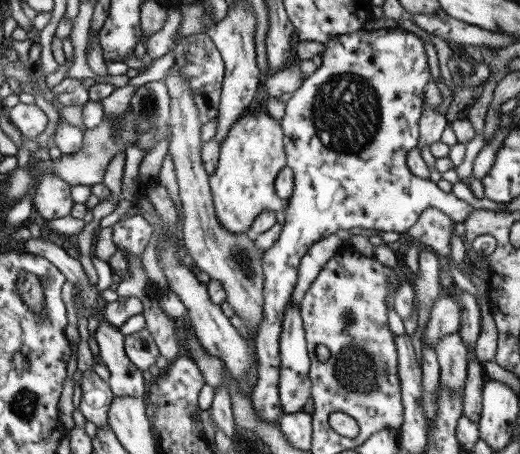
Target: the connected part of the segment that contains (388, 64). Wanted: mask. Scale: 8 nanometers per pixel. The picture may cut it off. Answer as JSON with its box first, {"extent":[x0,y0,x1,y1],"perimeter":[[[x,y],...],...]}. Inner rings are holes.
{"extent":[250,28,473,424],"perimeter":[[[388,28],[385,30],[373,30],[366,32],[364,29],[358,29],[354,32],[344,33],[338,36],[333,36],[323,42],[321,52],[320,66],[312,72],[308,78],[302,81],[300,87],[294,92],[291,92],[290,98],[285,102],[284,115],[280,119],[279,125],[283,132],[283,151],[285,152],[285,165],[291,168],[293,174],[293,187],[291,195],[287,198],[285,207],[283,208],[284,223],[281,224],[281,231],[276,242],[270,248],[267,248],[261,255],[261,270],[262,274],[262,321],[258,326],[258,331],[255,334],[255,356],[257,366],[257,380],[253,385],[253,390],[250,394],[250,406],[254,410],[254,416],[266,424],[277,424],[280,417],[283,415],[280,407],[279,396],[277,391],[277,382],[279,379],[279,358],[278,355],[278,336],[280,336],[280,325],[282,325],[282,316],[284,316],[284,308],[288,304],[288,298],[291,298],[292,290],[296,286],[298,280],[299,260],[304,256],[307,248],[314,244],[317,240],[326,238],[334,234],[336,230],[348,230],[348,228],[362,228],[362,230],[379,230],[380,232],[398,232],[403,233],[408,230],[416,222],[418,215],[428,207],[436,207],[441,210],[446,216],[449,216],[454,224],[466,220],[468,213],[473,209],[466,202],[454,197],[452,193],[445,193],[439,189],[436,183],[428,182],[418,175],[413,175],[406,166],[405,156],[409,150],[415,148],[418,138],[417,120],[420,118],[422,110],[421,98],[424,92],[424,86],[430,78],[430,72],[426,63],[426,55],[420,38],[405,31],[403,28]]]}

